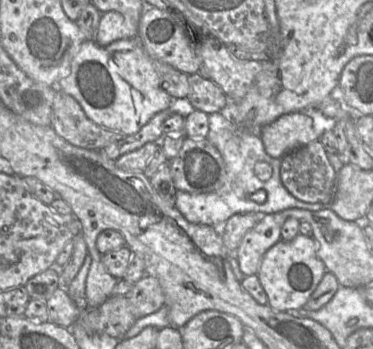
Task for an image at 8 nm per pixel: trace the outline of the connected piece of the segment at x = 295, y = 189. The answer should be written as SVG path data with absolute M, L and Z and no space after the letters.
M319 140L294 149L286 153L281 159L281 182L292 196L306 203L330 205L336 193L337 173Z

